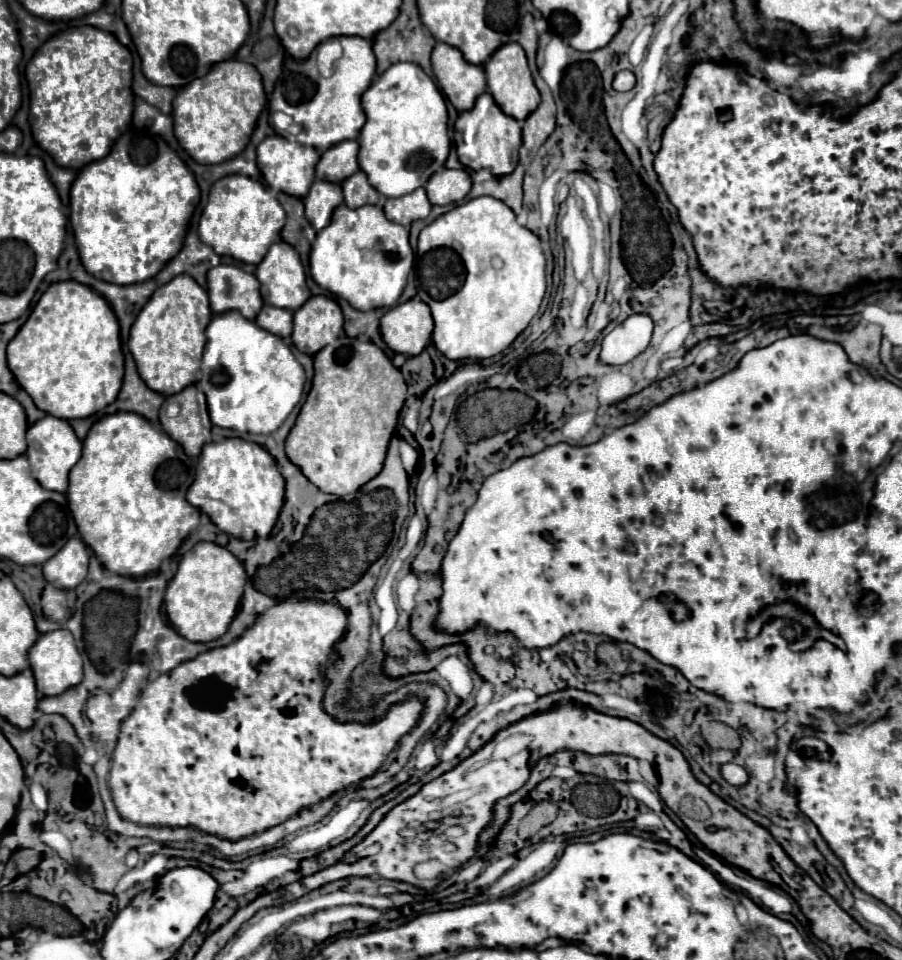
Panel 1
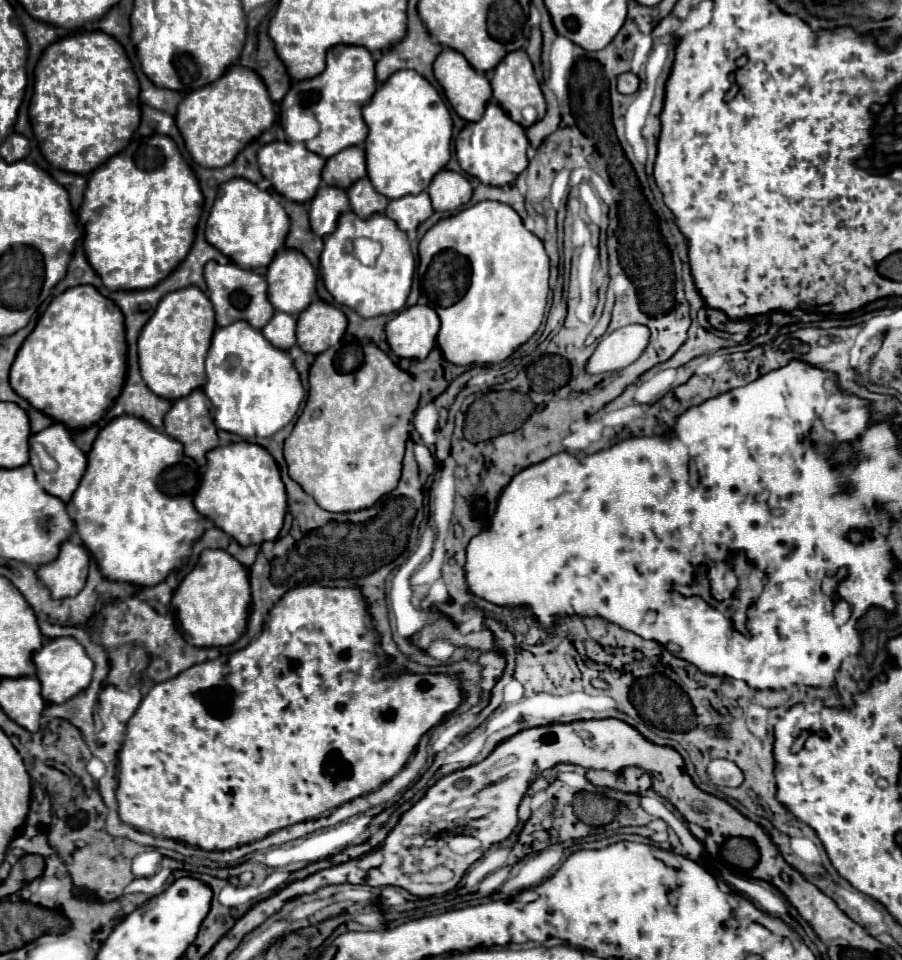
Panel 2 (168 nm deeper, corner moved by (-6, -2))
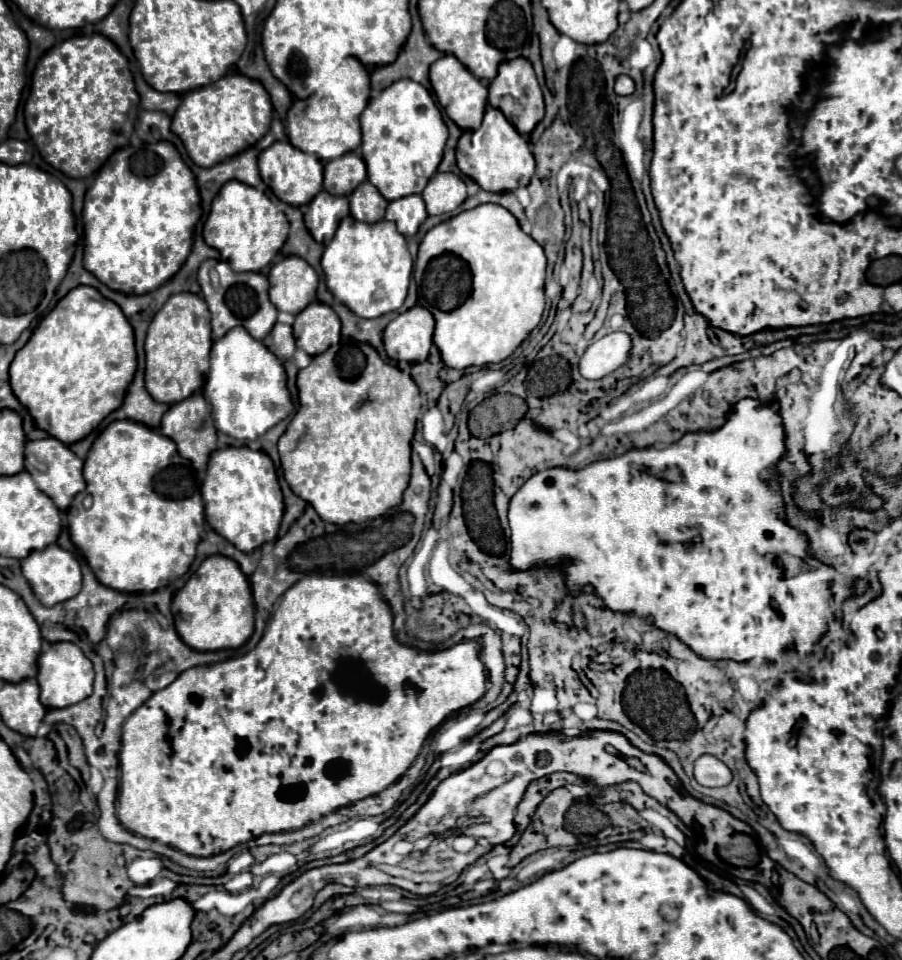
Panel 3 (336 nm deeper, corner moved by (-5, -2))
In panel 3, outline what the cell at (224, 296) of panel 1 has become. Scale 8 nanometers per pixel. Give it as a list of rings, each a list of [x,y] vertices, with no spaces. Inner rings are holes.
[[[207,259],[199,267],[197,281],[201,285],[203,299],[207,301],[209,311],[211,311],[211,327],[213,327],[215,339],[221,339],[227,331],[241,325],[249,331],[249,335],[253,339],[261,341],[269,335],[269,331],[277,323],[277,309],[269,301],[269,281],[265,275],[261,275],[261,273],[235,273],[235,271],[231,271],[229,263],[225,263],[225,261]],[[211,267],[215,267],[219,273],[219,287],[217,289],[213,289],[213,285],[209,281],[209,269]]]

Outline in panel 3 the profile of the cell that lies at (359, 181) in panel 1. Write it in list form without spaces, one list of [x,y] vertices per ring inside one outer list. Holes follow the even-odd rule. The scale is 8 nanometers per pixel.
[[[361,183],[349,195],[350,215],[363,223],[377,223],[383,219],[387,201],[379,195],[379,191],[369,183]]]

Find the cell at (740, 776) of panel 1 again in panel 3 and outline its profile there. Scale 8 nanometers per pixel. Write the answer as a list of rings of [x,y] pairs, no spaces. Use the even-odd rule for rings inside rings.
[[[701,755],[693,765],[693,775],[703,787],[725,787],[733,777],[729,767],[713,755]]]

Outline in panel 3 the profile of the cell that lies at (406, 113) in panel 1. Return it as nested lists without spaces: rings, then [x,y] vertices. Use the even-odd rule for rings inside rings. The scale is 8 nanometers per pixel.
[[[411,79],[393,83],[369,101],[361,113],[361,133],[367,181],[373,183],[387,201],[421,193],[437,171],[447,141],[447,127],[431,93]]]

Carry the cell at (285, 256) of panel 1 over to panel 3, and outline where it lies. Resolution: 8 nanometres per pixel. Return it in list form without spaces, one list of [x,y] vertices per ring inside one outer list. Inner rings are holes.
[[[291,255],[271,267],[269,283],[271,303],[279,311],[297,315],[299,311],[303,311],[303,307],[315,301],[319,277],[307,261]]]

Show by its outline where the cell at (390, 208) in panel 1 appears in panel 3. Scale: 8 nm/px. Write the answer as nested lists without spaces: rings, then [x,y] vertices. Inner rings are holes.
[[[409,195],[401,197],[397,201],[391,201],[385,213],[387,221],[393,221],[397,225],[397,231],[403,235],[415,235],[419,225],[427,219],[425,203],[421,195]]]

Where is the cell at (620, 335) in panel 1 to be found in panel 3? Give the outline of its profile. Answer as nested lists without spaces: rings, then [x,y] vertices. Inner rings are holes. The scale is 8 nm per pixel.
[[[621,331],[609,333],[603,339],[591,343],[579,361],[579,371],[585,379],[601,379],[613,373],[627,361],[631,351],[631,339]]]

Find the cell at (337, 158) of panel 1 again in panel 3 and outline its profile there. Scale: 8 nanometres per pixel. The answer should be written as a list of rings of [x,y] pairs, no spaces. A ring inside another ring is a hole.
[[[345,153],[325,163],[325,191],[331,195],[347,197],[365,179],[365,161],[357,153]]]

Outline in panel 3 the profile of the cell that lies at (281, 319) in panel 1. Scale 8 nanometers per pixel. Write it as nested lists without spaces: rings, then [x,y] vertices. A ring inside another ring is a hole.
[[[277,323],[271,333],[263,339],[263,343],[267,345],[267,349],[279,359],[279,361],[287,361],[293,357],[295,353],[295,339],[293,339],[293,331],[289,325]]]

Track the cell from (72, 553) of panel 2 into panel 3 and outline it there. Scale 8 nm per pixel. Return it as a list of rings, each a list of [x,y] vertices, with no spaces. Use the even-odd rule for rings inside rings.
[[[59,545],[45,547],[43,551],[31,551],[31,555],[27,555],[27,559],[21,561],[21,571],[23,571],[25,579],[29,581],[35,597],[45,607],[53,607],[53,605],[57,605],[61,601],[67,601],[67,599],[75,597],[81,591],[79,563],[69,551],[63,551]]]

